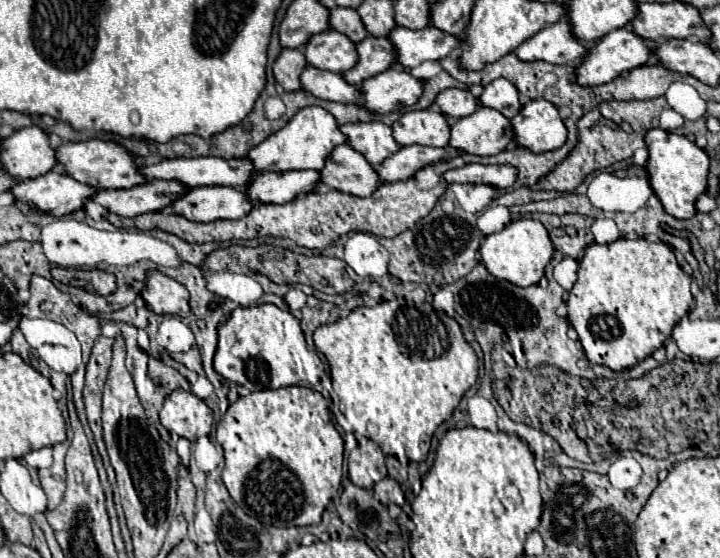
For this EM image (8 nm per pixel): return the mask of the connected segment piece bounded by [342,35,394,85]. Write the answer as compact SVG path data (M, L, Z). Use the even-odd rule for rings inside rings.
M366 37L364 41L356 43L358 49L358 65L350 69L350 73L342 73L350 85L360 85L364 79L386 71L394 63L392 43L386 37Z

